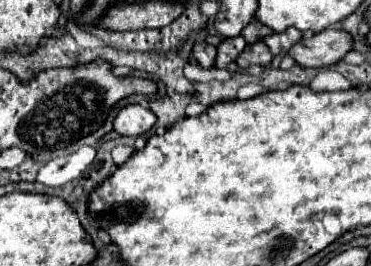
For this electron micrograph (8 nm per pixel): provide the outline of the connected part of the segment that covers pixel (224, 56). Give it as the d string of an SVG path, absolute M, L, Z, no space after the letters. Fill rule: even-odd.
M236 36L236 38L220 42L214 68L226 68L230 62L234 62L238 58L238 54L244 50L244 46L246 46L246 42L244 42L242 36Z

